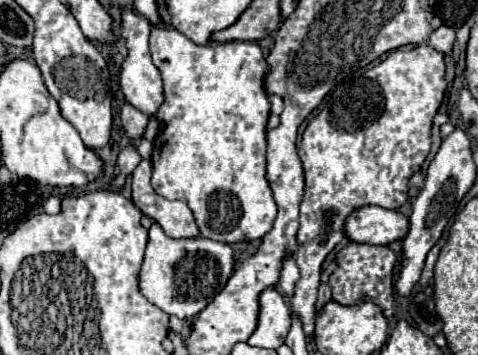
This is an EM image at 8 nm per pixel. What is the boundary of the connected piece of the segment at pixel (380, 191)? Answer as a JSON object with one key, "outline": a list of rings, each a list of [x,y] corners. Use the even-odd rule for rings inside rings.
{"outline":[[[422,43],[414,49],[390,51],[376,67],[366,69],[360,77],[338,85],[324,101],[320,113],[302,133],[298,155],[306,173],[306,193],[300,205],[298,249],[294,259],[300,269],[294,297],[290,299],[292,313],[300,315],[306,337],[314,335],[314,303],[320,285],[320,269],[326,255],[344,239],[344,221],[352,211],[364,205],[380,205],[384,209],[400,209],[408,199],[408,179],[418,171],[430,153],[430,127],[446,91],[444,55]]]}

